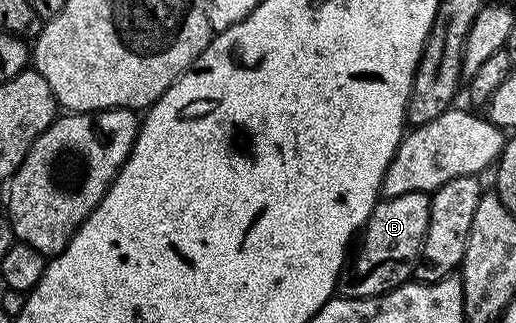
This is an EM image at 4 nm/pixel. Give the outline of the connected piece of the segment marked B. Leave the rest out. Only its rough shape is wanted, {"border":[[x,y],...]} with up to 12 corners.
{"border":[[430,194],[374,205],[343,298],[379,298],[411,281]]}

